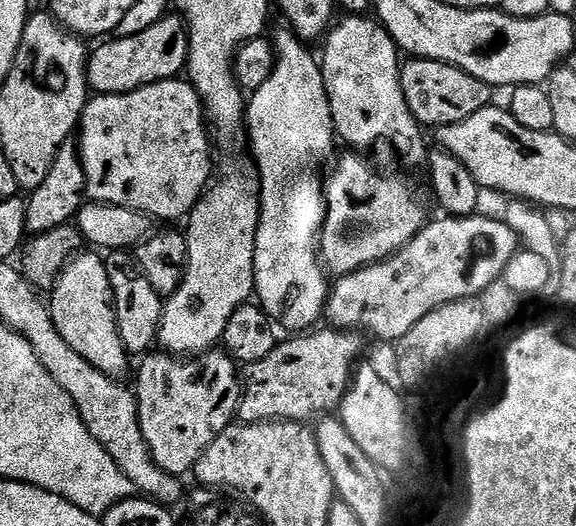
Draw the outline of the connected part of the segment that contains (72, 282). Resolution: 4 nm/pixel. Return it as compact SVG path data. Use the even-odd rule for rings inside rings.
M79 251L62 268L58 282L49 290L48 308L60 339L64 339L64 343L68 343L76 355L92 363L96 371L122 379L130 369L132 357L120 339L114 310L114 292L110 286L110 269L102 262L102 257L103 254L98 251Z

